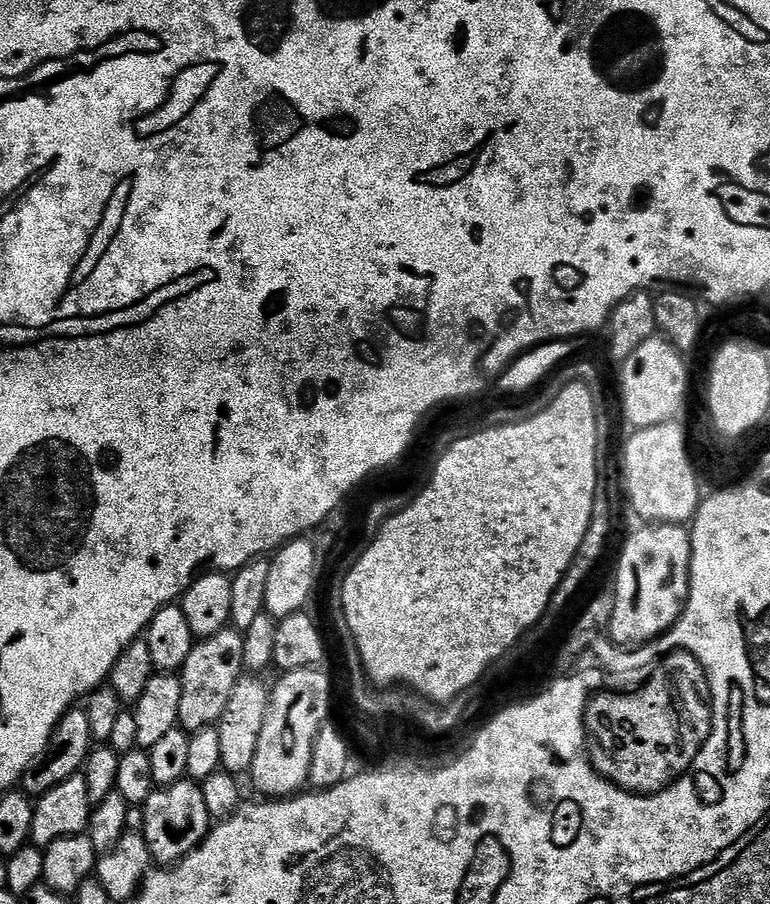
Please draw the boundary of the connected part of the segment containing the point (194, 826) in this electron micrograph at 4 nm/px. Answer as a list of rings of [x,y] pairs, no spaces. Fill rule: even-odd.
[[[185,778],[157,787],[142,807],[145,814],[142,835],[157,865],[171,866],[184,859],[207,838],[210,831],[206,798],[202,798],[202,787],[197,781]]]

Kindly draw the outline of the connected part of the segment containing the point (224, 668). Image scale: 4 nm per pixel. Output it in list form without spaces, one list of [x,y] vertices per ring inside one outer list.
[[[223,628],[218,634],[193,643],[190,658],[186,658],[178,673],[182,686],[182,702],[178,706],[179,727],[191,734],[219,724],[222,710],[226,710],[226,702],[230,702],[230,693],[244,671],[244,637],[235,628]]]

